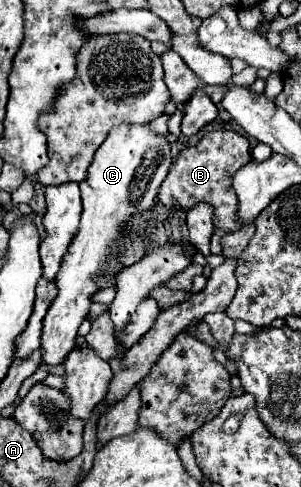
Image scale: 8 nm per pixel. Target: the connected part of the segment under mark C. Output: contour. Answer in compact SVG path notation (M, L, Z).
M119 124L119 126L115 126L109 132L109 136L105 138L105 142L101 144L101 148L95 152L95 158L87 170L87 178L81 182L83 214L81 214L77 238L73 238L73 242L69 246L69 254L65 256L65 262L61 264L61 270L55 278L59 294L43 318L41 348L43 348L43 360L47 364L61 364L67 358L67 354L75 348L77 328L87 318L87 312L91 306L91 296L95 292L99 292L97 276L105 274L105 270L109 268L109 256L113 254L115 244L121 238L125 222L137 214L151 210L151 206L155 204L157 188L161 186L165 174L169 172L169 166L171 166L171 144L167 142L165 134L153 132L149 128L149 124Z

